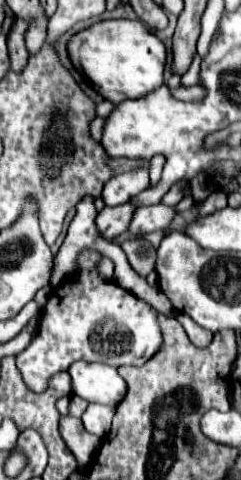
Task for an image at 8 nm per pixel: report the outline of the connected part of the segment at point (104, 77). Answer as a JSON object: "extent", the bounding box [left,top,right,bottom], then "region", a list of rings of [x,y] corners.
{"extent":[68,21,164,105],"region":[[[98,21],[68,39],[68,57],[92,81],[94,89],[114,105],[126,99],[140,99],[164,83],[164,43],[142,21]]]}

